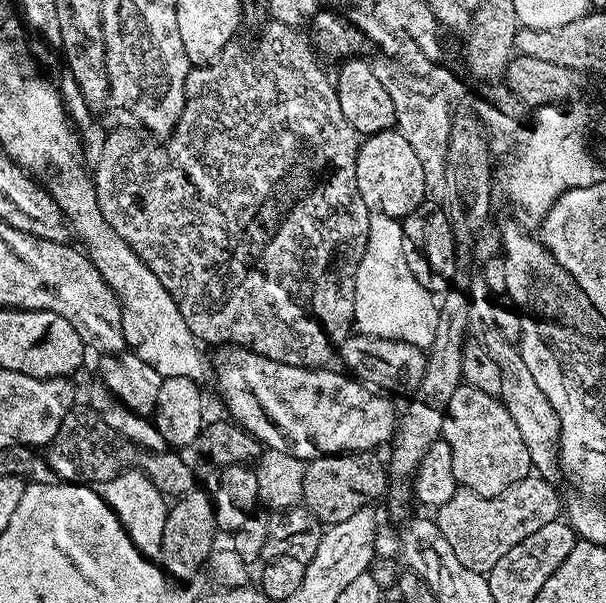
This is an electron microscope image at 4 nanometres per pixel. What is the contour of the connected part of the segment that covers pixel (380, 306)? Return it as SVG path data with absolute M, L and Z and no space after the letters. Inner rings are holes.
M372 214L369 241L355 265L354 326L367 336L394 339L427 349L437 332L438 313L436 296L425 290L421 281L409 273L409 265L405 265L402 222Z

